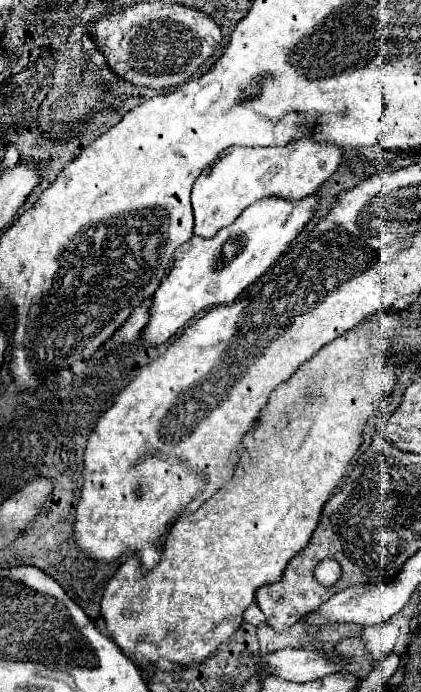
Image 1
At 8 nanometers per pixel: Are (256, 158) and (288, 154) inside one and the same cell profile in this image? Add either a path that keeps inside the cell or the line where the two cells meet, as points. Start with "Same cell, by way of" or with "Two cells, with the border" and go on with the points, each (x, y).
Same cell, by way of (272, 152)

